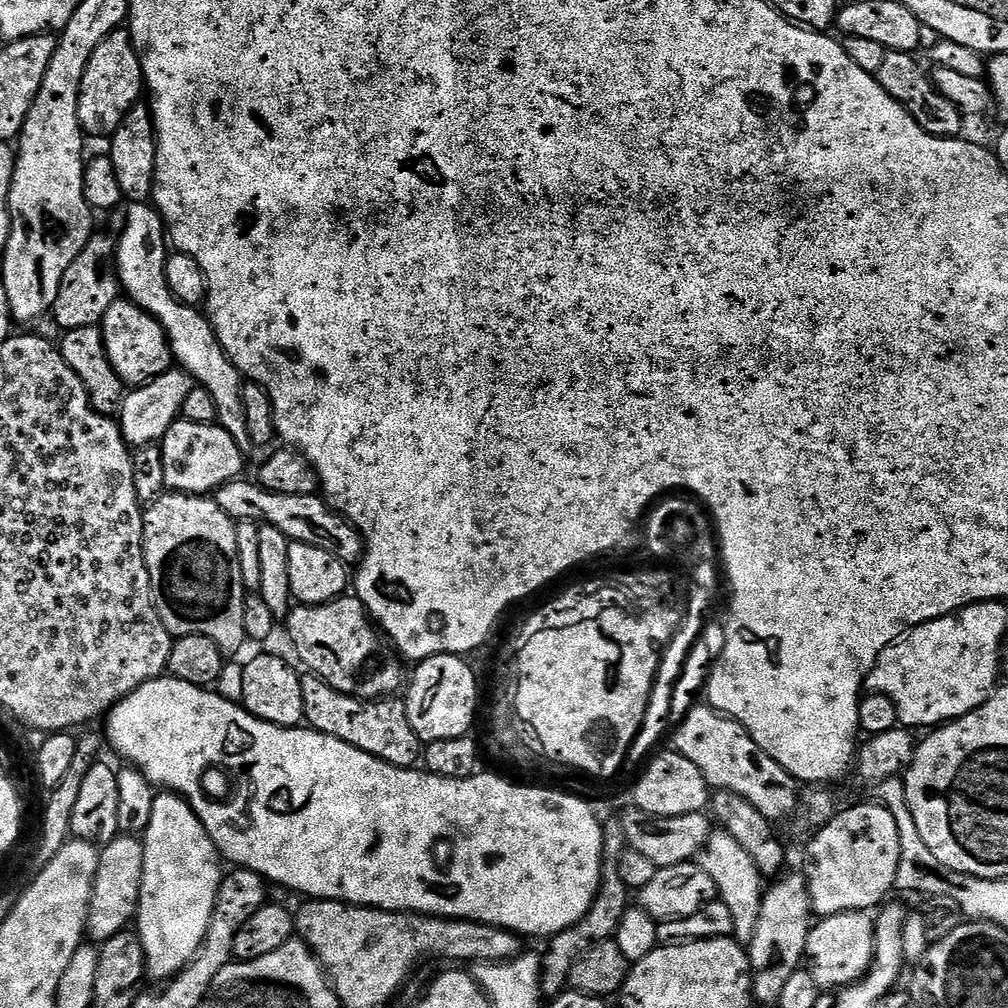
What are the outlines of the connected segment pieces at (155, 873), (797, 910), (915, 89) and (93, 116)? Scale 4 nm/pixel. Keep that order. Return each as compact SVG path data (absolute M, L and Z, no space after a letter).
M161 791L154 802L154 810L150 814L150 826L142 833L144 842L144 869L142 870L142 886L140 887L140 907L134 921L135 931L144 947L144 963L149 977L167 982L177 976L183 968L196 959L200 947L212 925L212 915L216 909L216 900L220 896L221 857L216 844L206 834L202 822L194 814L183 796L174 792Z
M784 874L767 889L762 902L762 914L758 914L758 926L754 938L747 944L748 960L752 963L752 994L757 1005L779 1005L782 989L794 973L801 971L805 963L804 951L808 931L814 923L812 899L808 893L808 882L803 875Z
M889 52L882 61L882 67L878 69L876 75L877 82L926 130L926 134L937 136L943 140L950 140L961 135L960 132L966 123L965 117L961 115L954 102L943 96L932 84L932 77L922 65L916 61L917 57L910 52Z
M124 30L110 34L106 42L94 50L94 58L90 58L90 66L82 78L82 90L78 98L81 128L89 137L111 137L112 133L120 129L120 123L128 116L129 110L141 103L145 88L140 55L136 53L131 35Z

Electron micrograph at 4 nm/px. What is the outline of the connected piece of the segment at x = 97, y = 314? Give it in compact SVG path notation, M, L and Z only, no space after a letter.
M93 234L78 258L70 262L66 274L62 274L62 286L58 286L58 298L52 304L50 316L56 319L60 330L91 328L103 321L106 310L121 296L120 275L116 272L116 236Z

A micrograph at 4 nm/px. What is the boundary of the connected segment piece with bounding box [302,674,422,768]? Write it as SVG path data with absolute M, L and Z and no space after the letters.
M308 674L302 679L302 706L307 727L330 734L374 758L399 768L412 768L421 759L422 741L410 726L408 711L400 698L360 700L330 687L325 680Z

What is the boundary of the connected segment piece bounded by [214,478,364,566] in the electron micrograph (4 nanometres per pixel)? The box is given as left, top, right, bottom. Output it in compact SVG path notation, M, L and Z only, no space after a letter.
M241 478L216 489L214 499L231 520L254 520L260 524L269 524L274 526L274 530L282 530L288 540L318 546L318 550L334 554L343 564L355 565L364 554L364 540L359 530L347 518L335 512L323 495L274 494L258 482L252 481L251 484L247 478Z

